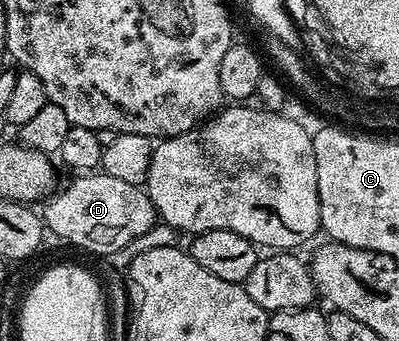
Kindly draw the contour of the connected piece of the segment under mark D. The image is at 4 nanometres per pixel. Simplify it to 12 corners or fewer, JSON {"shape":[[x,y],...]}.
{"shape":[[102,170],[46,197],[52,232],[107,258],[156,224],[140,185]]}

